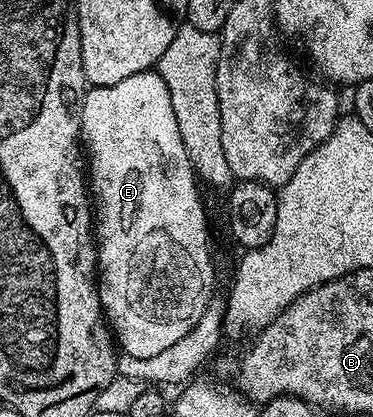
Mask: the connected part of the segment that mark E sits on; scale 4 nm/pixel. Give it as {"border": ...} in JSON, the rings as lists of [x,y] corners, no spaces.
{"border":[[[147,71],[128,75],[128,79],[120,79],[120,83],[100,85],[91,88],[82,101],[82,131],[84,149],[90,152],[88,157],[88,189],[92,194],[92,221],[96,226],[96,248],[98,251],[98,298],[102,304],[103,314],[112,330],[117,348],[125,356],[136,359],[152,359],[152,355],[160,355],[160,351],[168,351],[172,343],[180,343],[196,323],[200,323],[200,315],[215,300],[214,297],[214,257],[210,254],[210,221],[206,218],[206,205],[198,194],[199,178],[190,162],[188,151],[177,127],[176,114],[168,87],[157,71]]]}

